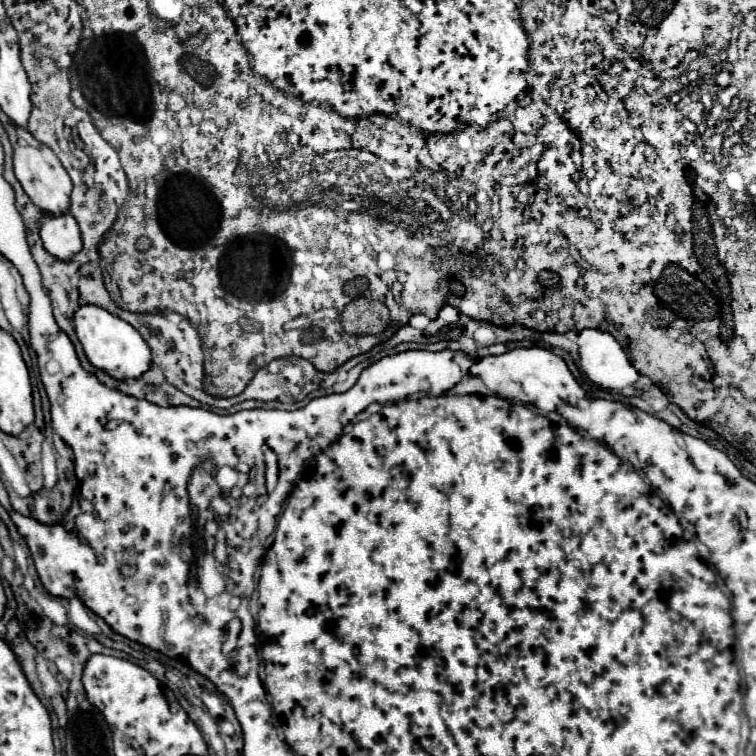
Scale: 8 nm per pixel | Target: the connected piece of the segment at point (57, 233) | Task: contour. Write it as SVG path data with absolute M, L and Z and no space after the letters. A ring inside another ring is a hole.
M69 213L61 217L43 215L41 239L45 249L59 261L69 261L75 253L79 253L79 249L83 249L81 229Z

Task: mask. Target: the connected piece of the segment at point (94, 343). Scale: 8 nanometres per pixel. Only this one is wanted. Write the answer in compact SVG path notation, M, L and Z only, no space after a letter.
M83 305L73 317L77 337L85 349L87 359L93 367L109 373L117 381L131 381L139 379L149 367L151 367L151 349L139 335L139 331L127 321L111 315L109 311L95 307L95 305Z

